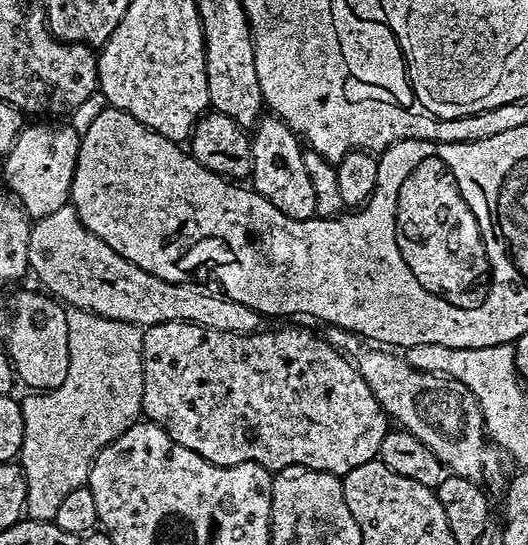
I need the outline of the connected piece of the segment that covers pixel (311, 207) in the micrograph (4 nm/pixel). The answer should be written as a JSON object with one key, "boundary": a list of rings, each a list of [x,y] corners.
{"boundary":[[[264,117],[257,122],[251,132],[252,140],[252,174],[251,186],[274,209],[286,213],[288,219],[310,219],[315,216],[314,188],[310,173],[306,173],[303,164],[305,148],[301,140],[290,128],[275,117]]]}

